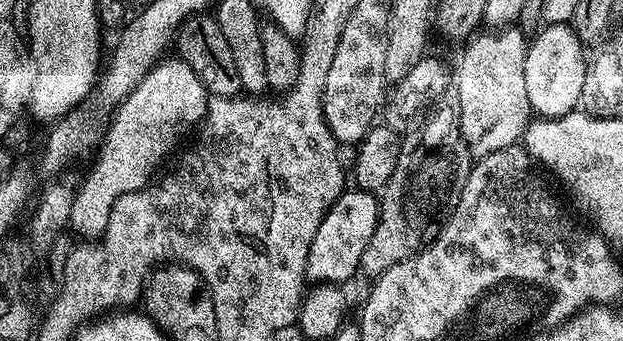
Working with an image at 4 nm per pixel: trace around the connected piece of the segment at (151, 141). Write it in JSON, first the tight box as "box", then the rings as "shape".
{"box":[70,57,210,241],"shape":[[[165,57],[156,66],[142,77],[142,81],[121,101],[120,106],[115,108],[112,124],[108,127],[108,132],[104,135],[104,144],[100,147],[100,156],[96,159],[96,164],[88,171],[88,176],[76,189],[74,197],[74,209],[70,209],[70,227],[81,235],[81,240],[96,241],[103,236],[108,228],[110,215],[114,209],[114,203],[123,195],[140,191],[153,182],[152,174],[164,163],[164,158],[179,145],[184,139],[184,134],[191,129],[195,123],[200,123],[204,119],[204,114],[209,114],[210,96],[208,90],[202,85],[202,81],[196,75],[190,65],[186,65],[179,57]]]}

